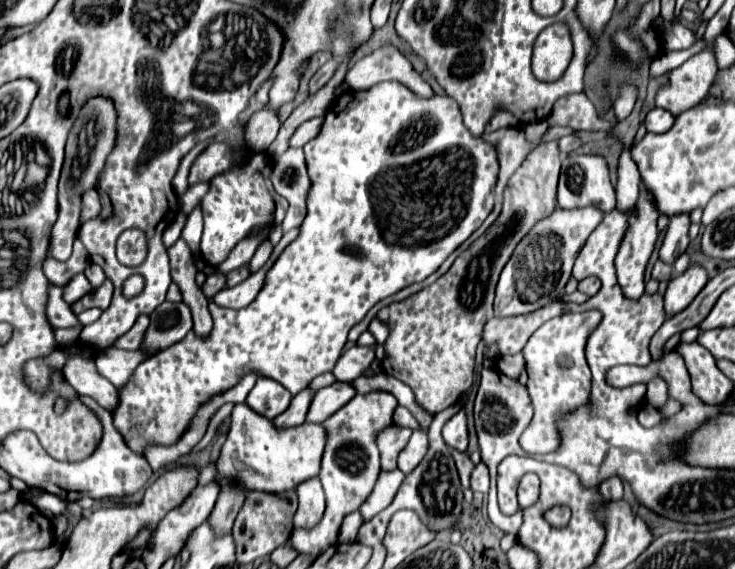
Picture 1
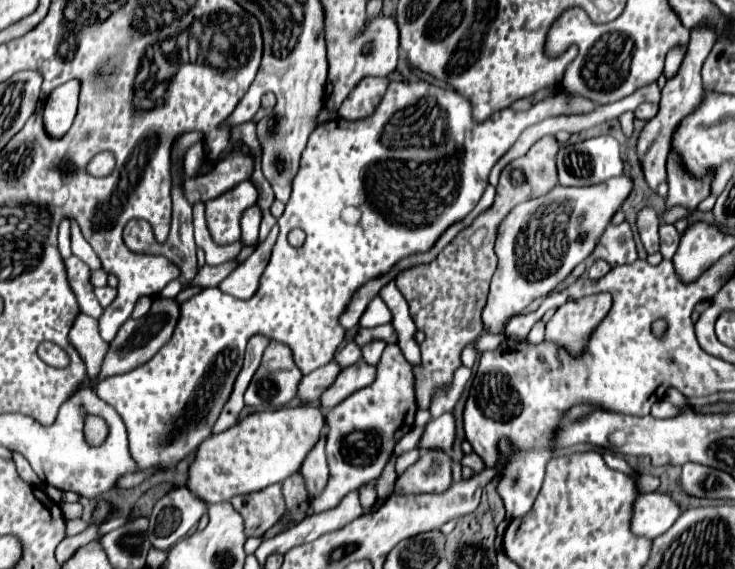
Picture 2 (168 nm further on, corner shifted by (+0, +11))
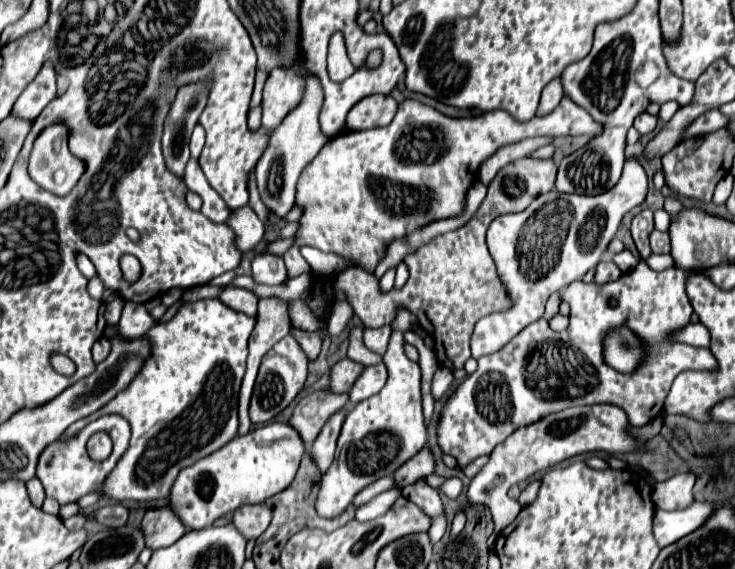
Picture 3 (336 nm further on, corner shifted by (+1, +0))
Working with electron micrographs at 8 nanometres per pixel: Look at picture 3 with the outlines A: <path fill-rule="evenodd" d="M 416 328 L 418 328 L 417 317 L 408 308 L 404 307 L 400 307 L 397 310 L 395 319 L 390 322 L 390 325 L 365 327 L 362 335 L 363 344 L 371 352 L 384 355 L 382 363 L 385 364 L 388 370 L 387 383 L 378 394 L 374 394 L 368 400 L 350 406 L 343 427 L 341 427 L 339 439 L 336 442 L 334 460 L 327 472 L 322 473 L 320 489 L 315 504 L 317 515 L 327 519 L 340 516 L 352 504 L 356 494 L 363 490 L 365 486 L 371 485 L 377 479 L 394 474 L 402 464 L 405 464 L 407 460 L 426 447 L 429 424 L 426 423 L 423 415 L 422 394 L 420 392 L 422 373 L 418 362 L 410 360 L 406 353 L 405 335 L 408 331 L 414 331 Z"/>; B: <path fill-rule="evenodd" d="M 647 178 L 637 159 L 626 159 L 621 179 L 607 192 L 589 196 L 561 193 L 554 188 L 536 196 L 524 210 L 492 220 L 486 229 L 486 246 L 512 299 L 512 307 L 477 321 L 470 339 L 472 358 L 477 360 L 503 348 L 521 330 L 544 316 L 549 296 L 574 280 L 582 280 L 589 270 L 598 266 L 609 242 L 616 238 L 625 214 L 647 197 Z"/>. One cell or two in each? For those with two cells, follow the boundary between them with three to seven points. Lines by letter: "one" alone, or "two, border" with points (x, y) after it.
A: two, border (390, 324), (391, 332), (384, 355)
B: one

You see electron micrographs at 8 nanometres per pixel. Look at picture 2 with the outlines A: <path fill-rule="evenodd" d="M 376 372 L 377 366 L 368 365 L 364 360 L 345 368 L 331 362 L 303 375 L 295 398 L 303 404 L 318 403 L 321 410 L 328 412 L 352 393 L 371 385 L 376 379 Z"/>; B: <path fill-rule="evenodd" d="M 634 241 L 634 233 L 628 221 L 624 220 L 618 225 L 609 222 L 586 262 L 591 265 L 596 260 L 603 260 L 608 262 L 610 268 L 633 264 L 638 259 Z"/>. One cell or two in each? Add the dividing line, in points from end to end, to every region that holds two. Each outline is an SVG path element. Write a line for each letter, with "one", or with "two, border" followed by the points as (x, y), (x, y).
A: two, border (341, 368), (333, 381), (318, 397), (318, 402)
B: one

